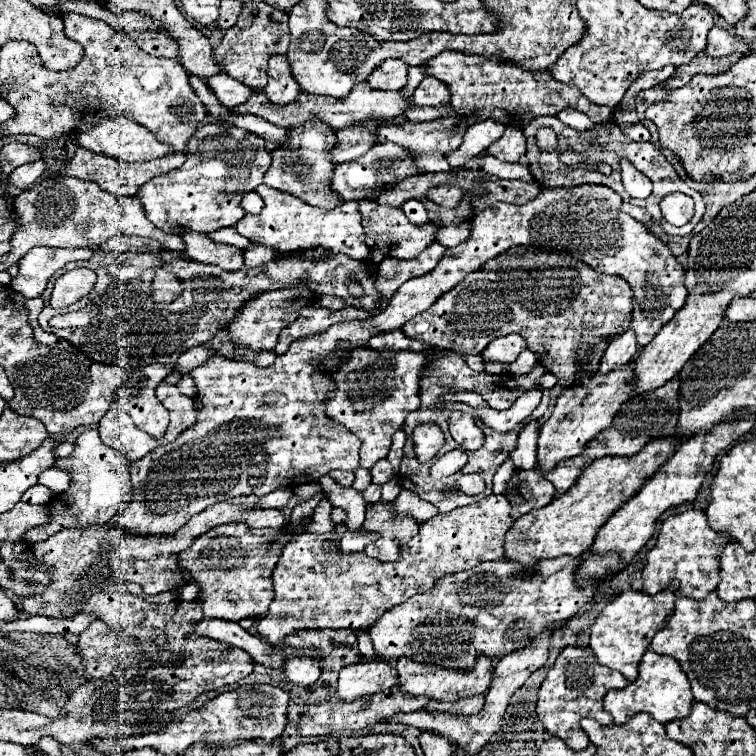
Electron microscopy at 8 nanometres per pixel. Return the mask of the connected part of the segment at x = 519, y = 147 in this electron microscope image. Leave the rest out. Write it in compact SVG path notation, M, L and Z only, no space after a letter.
M506 128L500 140L488 148L488 152L506 162L518 162L522 154L526 154L526 138L520 128Z

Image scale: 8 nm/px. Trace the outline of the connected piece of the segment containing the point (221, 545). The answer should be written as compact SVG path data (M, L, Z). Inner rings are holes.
M308 522L302 524L286 524L284 528L272 530L272 528L264 528L264 530L250 530L246 524L222 524L212 528L210 532L206 532L204 536L196 538L194 544L182 552L178 556L182 574L192 576L192 582L196 582L202 592L200 598L204 598L202 602L202 610L206 618L222 618L222 620L232 620L232 622L240 622L242 618L260 618L268 612L268 606L274 598L274 586L272 586L272 572L278 564L280 552L284 550L284 546L292 540L296 540L298 534L306 532Z

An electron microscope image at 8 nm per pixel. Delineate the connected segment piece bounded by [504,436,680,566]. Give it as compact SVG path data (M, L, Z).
M676 436L658 438L648 442L638 454L626 458L626 456L606 456L594 460L576 484L554 498L552 504L532 510L526 516L520 516L512 528L506 534L506 558L518 564L534 566L536 562L544 558L558 558L562 554L570 554L574 558L580 558L584 550L588 550L600 530L600 526L606 524L606 520L636 494L644 486L644 482L678 450L680 444L676 444Z

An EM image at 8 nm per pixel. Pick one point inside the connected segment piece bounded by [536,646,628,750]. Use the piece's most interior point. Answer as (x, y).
(575, 686)

